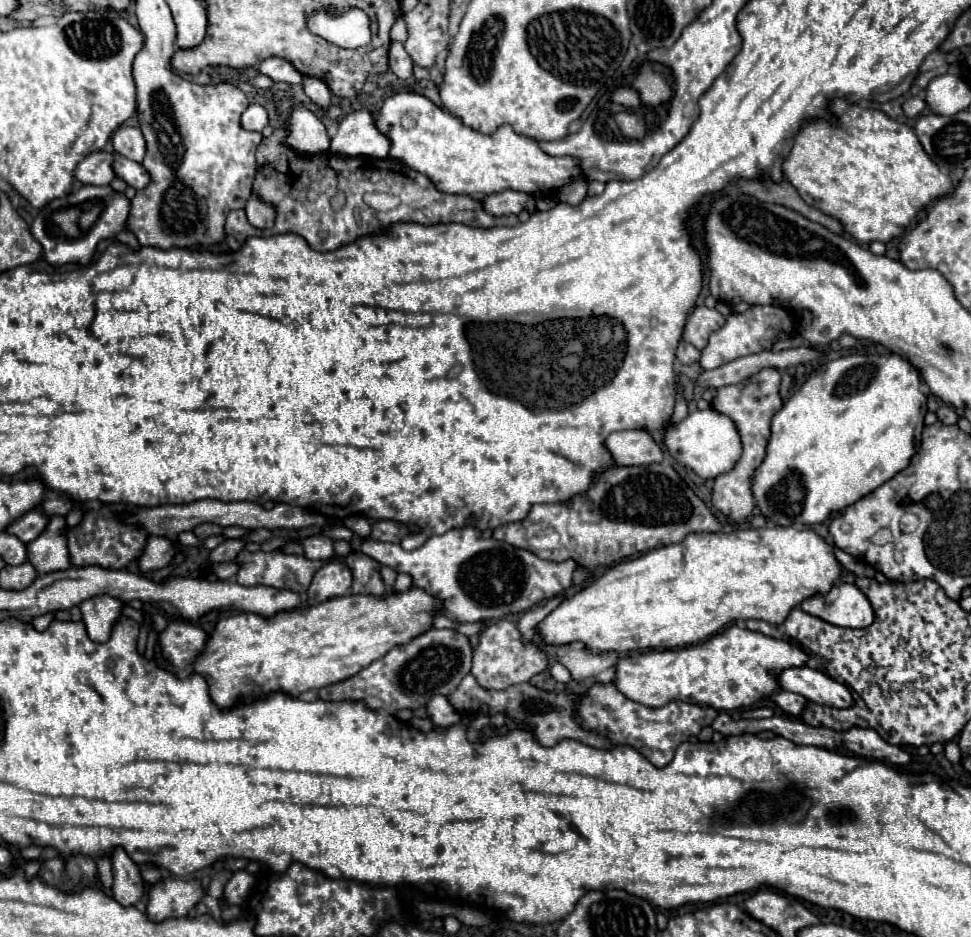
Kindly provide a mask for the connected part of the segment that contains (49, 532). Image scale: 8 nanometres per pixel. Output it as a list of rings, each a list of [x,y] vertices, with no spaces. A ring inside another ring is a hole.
[[[52,516],[46,530],[34,542],[26,544],[28,562],[36,568],[40,576],[54,572],[54,570],[70,568],[64,528],[66,528],[64,516]]]

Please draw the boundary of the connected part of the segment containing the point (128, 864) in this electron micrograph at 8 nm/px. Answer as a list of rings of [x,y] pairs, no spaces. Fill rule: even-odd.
[[[118,846],[112,852],[112,894],[122,906],[134,906],[144,894],[144,880],[138,864]]]

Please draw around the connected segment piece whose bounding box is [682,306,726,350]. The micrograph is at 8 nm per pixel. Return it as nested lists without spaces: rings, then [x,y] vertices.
[[[698,306],[692,310],[692,314],[688,316],[686,328],[684,328],[684,340],[690,342],[692,346],[696,346],[698,350],[702,350],[708,342],[708,336],[724,326],[724,316],[714,310],[714,308],[706,308],[706,306]]]

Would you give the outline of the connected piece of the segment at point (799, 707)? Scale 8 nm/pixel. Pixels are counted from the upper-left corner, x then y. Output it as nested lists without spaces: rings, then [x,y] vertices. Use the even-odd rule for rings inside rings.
[[[788,690],[774,692],[772,694],[772,702],[776,702],[790,716],[798,716],[804,710],[804,706],[806,706],[806,698],[802,698],[800,694],[788,692]]]

